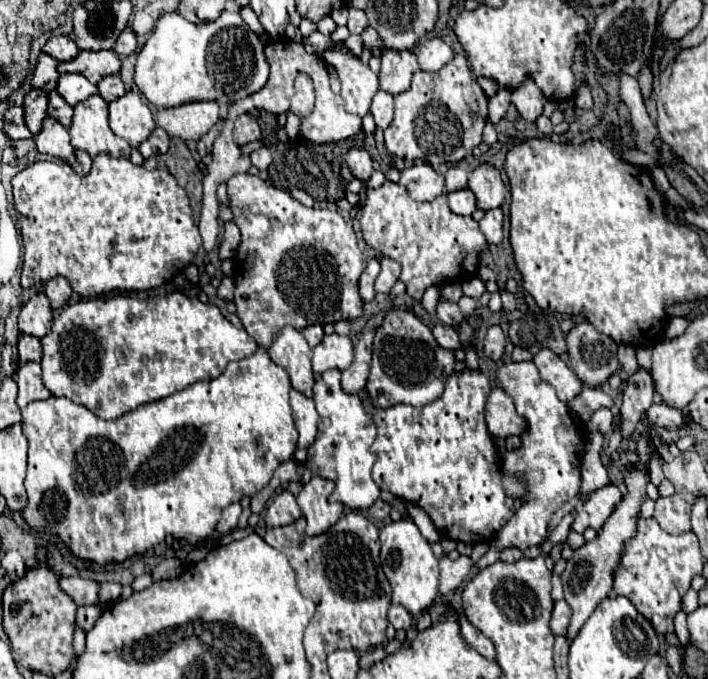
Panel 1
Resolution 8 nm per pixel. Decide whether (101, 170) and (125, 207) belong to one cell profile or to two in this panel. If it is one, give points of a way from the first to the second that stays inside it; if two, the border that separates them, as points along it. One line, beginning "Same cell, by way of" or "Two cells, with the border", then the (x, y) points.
Same cell, by way of (120, 199)

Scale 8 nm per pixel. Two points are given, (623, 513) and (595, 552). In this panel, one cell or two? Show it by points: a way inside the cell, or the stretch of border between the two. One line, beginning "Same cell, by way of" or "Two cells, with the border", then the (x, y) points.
Same cell, by way of (613, 537)

